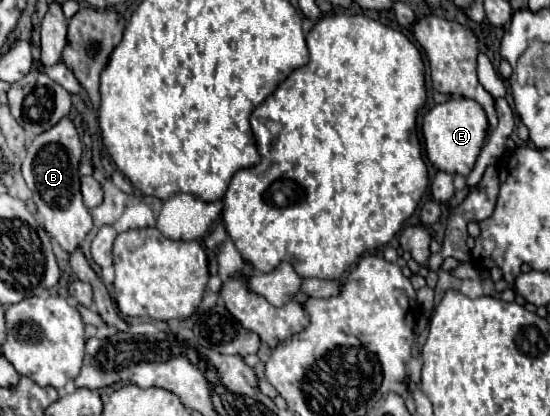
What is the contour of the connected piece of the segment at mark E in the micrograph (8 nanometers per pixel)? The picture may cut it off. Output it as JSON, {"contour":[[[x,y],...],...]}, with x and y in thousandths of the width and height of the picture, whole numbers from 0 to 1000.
{"contour":[[[820,236],[805,250],[787,255],[769,279],[765,303],[769,332],[773,332],[773,365],[780,389],[805,413],[827,418],[838,413],[838,423],[849,423],[882,346],[885,332],[885,279],[871,245],[856,236]]]}

